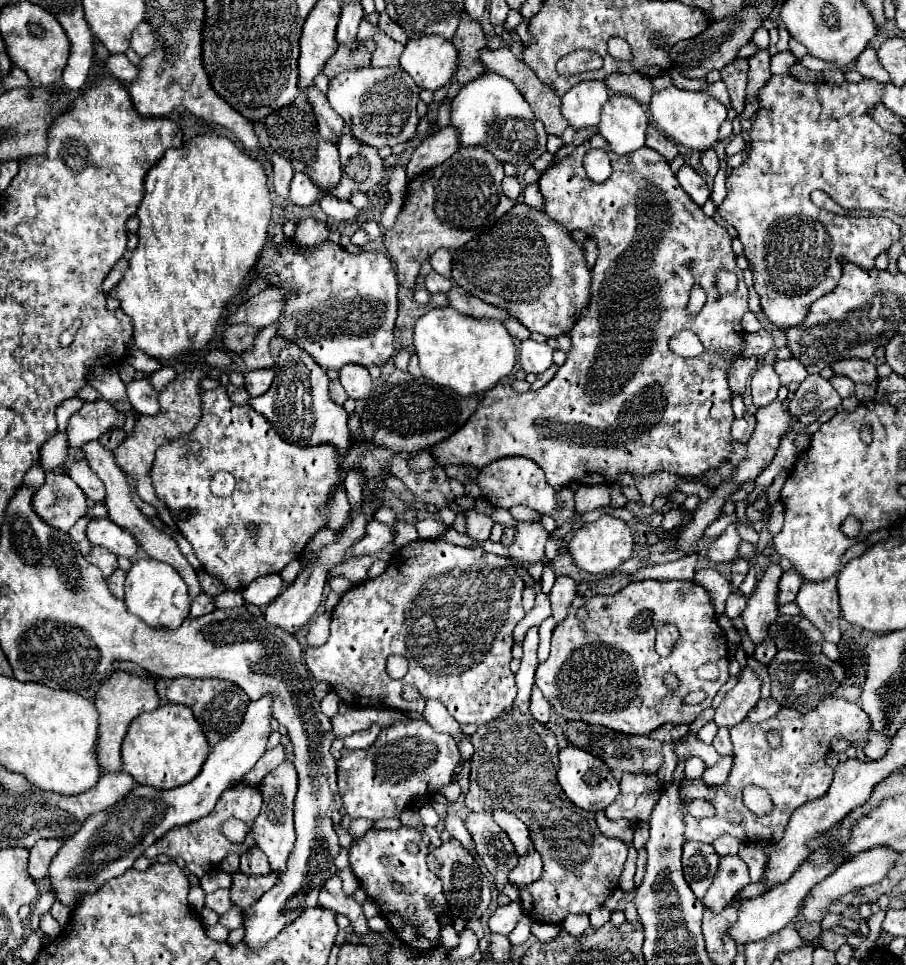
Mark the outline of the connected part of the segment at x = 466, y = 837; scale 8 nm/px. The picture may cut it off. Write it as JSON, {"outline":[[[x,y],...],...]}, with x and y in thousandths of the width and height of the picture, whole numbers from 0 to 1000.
{"outline":[[[494,842],[490,847],[490,857],[492,861],[503,867],[508,874],[512,874],[512,878],[517,878],[517,882],[523,882],[523,874],[521,874],[521,867],[517,863],[517,859],[512,857],[512,851],[503,845],[503,842]]]}

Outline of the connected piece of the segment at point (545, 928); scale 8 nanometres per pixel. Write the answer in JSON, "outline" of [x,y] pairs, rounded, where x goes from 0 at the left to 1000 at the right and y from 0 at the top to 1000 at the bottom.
{"outline":[[[589,954],[586,961],[586,967],[600,977],[614,972],[618,964],[617,956],[594,956],[594,954]]]}

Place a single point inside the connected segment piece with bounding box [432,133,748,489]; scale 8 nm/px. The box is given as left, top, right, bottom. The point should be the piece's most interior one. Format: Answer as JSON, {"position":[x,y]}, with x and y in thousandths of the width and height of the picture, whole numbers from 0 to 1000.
{"position":[742,429]}

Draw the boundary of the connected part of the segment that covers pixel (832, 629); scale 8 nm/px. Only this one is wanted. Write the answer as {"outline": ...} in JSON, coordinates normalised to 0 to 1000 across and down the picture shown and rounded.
{"outline":[[[925,594],[912,602],[887,602],[883,615],[879,619],[879,627],[885,631],[885,637],[896,644],[914,664],[927,664],[927,627],[925,627],[925,612],[923,612]]]}

